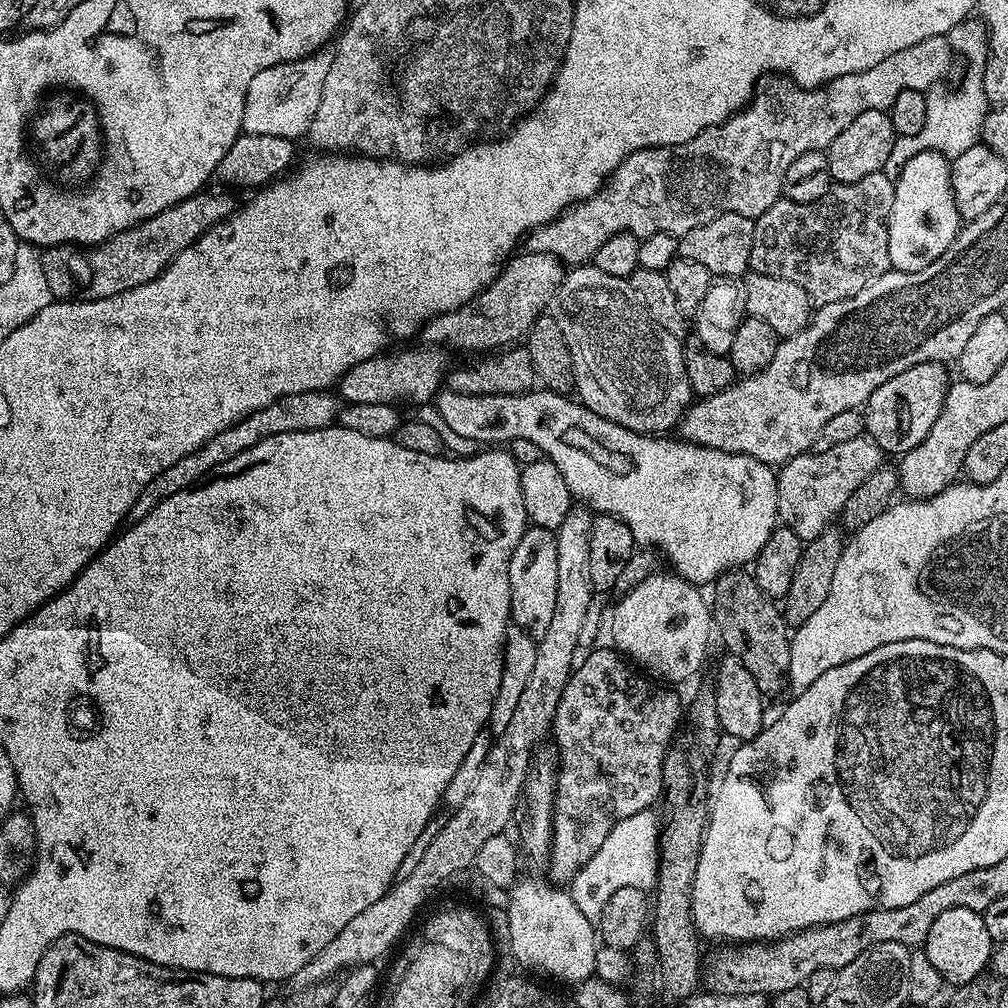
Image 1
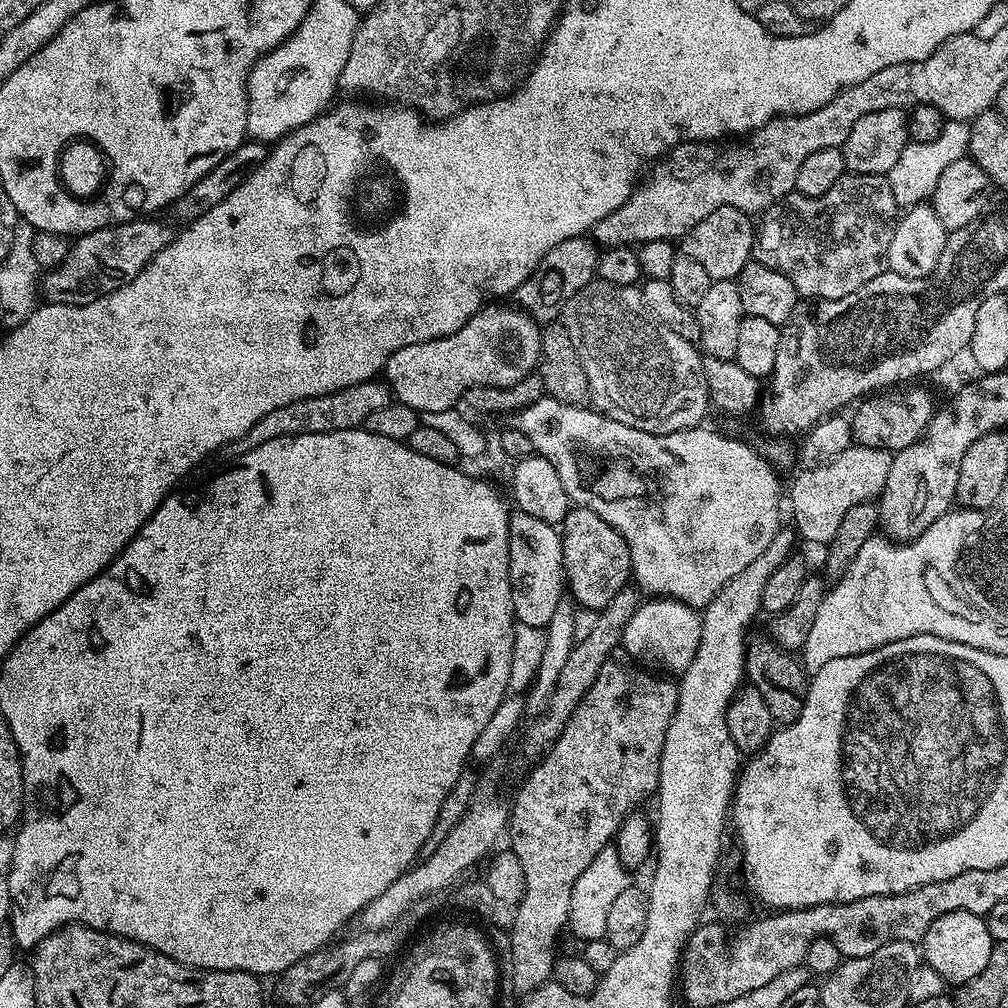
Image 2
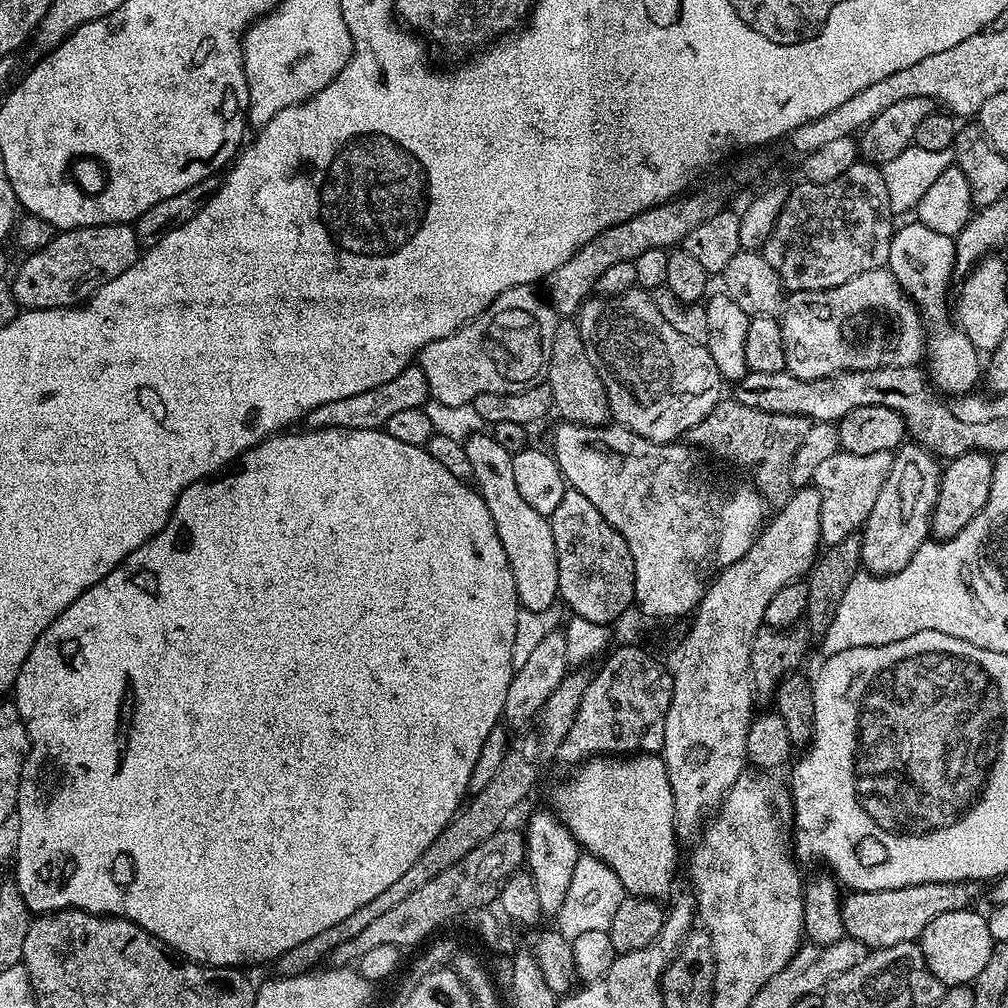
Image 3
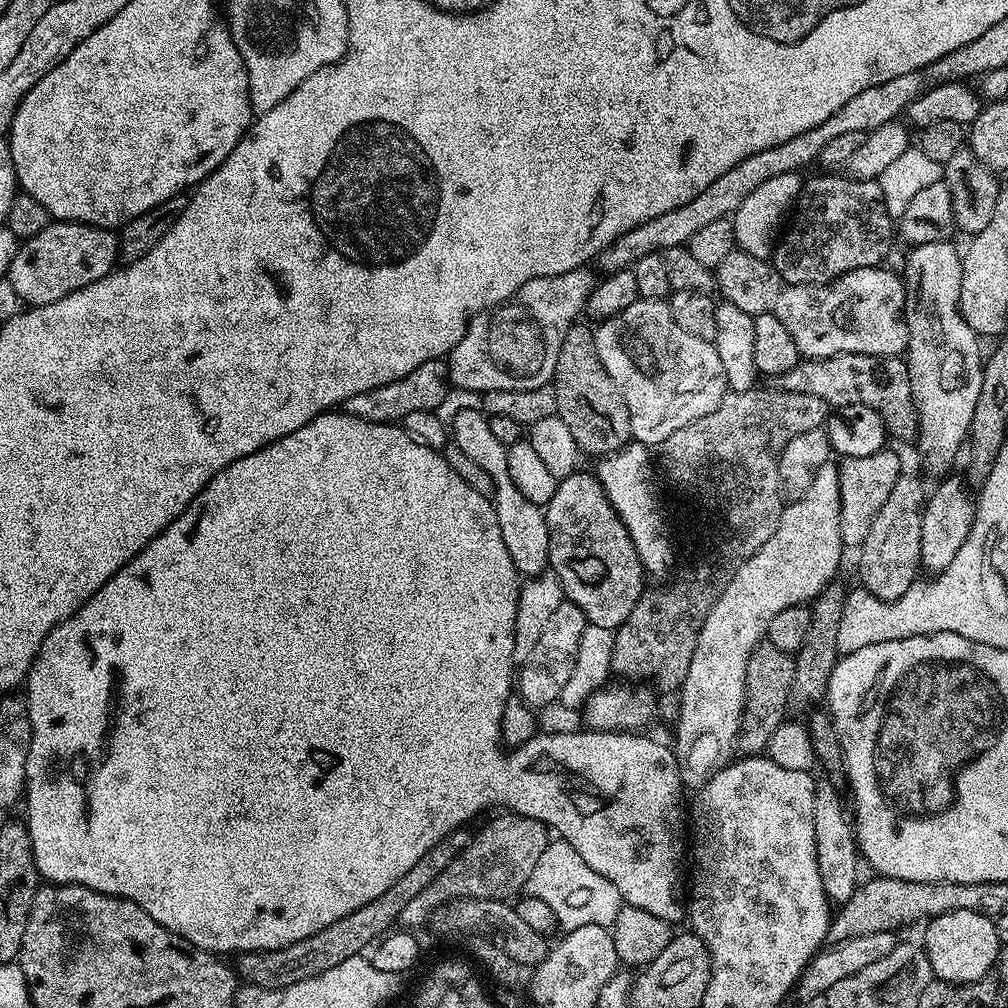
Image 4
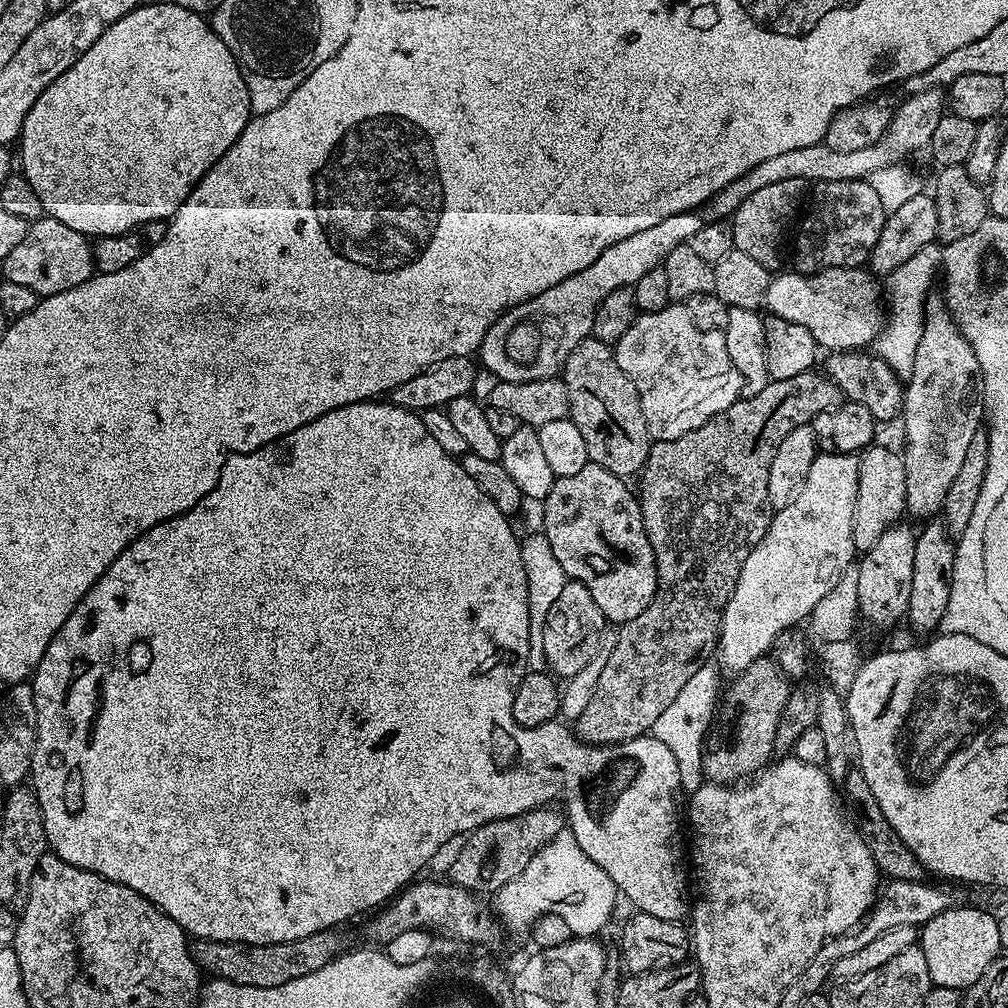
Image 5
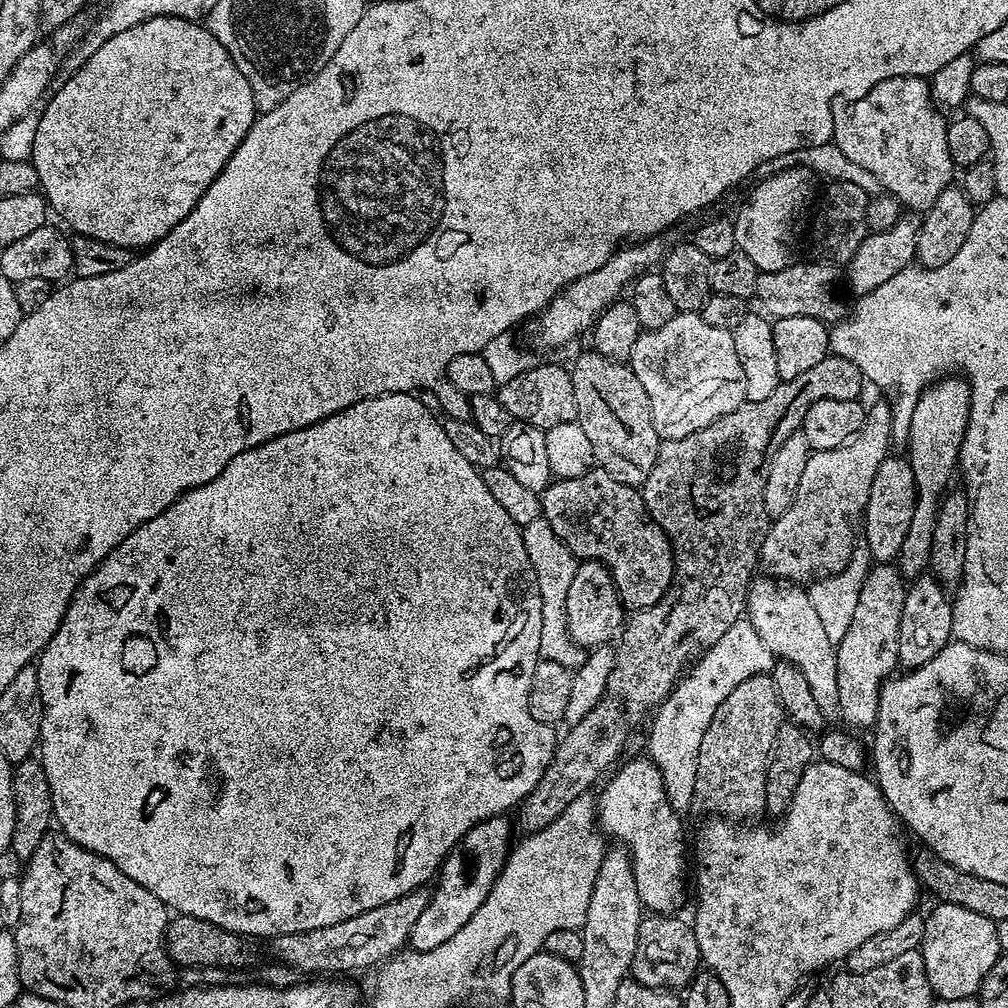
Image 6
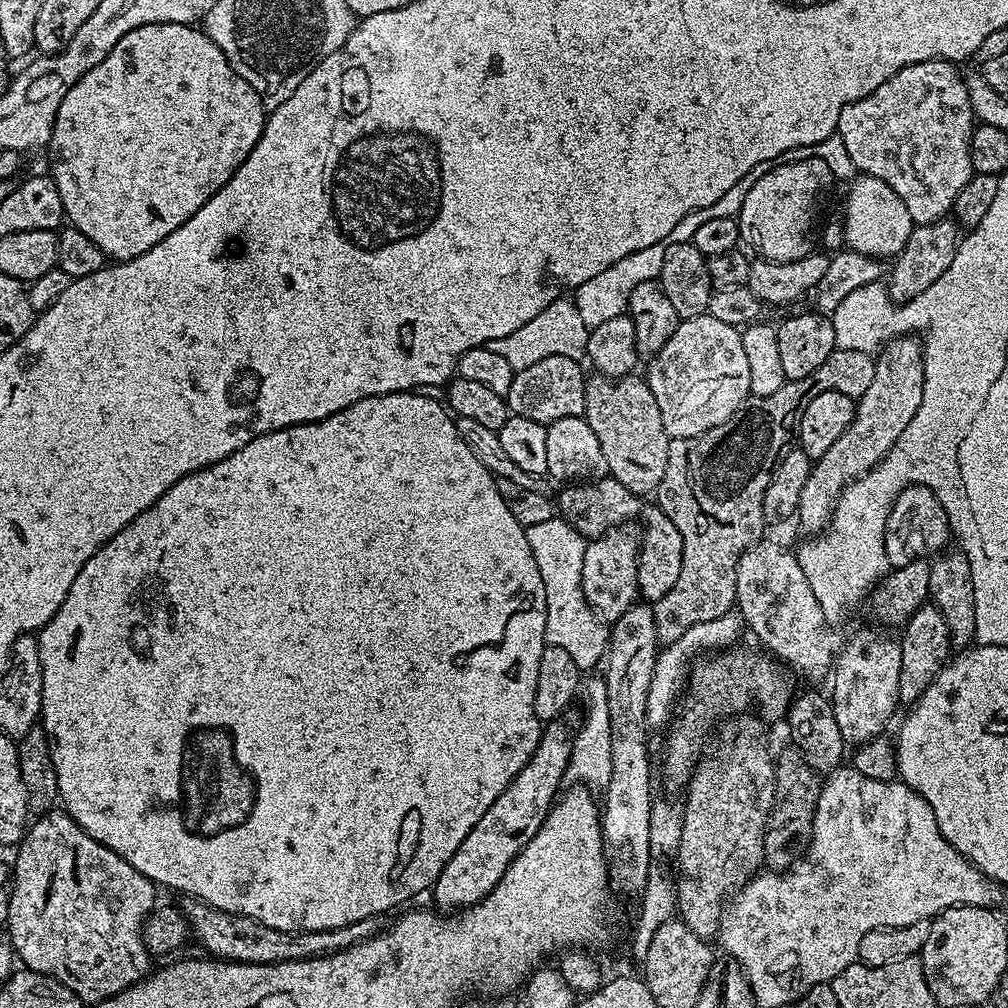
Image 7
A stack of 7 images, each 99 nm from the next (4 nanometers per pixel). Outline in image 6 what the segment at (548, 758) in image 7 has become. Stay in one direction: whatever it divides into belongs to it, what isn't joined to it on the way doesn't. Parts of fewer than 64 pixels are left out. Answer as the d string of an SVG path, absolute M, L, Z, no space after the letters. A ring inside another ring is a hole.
M504 814L491 816L489 820L471 828L452 847L452 852L444 859L435 877L436 889L431 889L426 910L422 910L418 922L414 922L414 930L410 930L408 935L411 951L425 952L434 950L434 946L442 946L442 942L454 938L454 934L458 934L458 930L462 930L462 926L466 926L466 922L470 922L470 918L478 914L478 906L486 902L514 844L514 824L508 818Z

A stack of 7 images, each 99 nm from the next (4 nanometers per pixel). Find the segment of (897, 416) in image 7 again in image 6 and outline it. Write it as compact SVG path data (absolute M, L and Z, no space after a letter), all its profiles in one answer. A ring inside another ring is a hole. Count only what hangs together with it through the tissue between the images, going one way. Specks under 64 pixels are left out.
M876 404L867 409L864 425L854 434L848 443L834 446L834 450L812 452L806 462L806 470L802 474L802 483L798 486L798 494L794 494L794 502L786 514L775 517L771 521L766 538L760 547L759 567L767 575L791 580L793 582L812 582L817 578L834 576L848 567L852 559L852 519L859 517L864 511L870 486L878 474L878 466L888 455L888 448L894 441L894 412L891 407Z

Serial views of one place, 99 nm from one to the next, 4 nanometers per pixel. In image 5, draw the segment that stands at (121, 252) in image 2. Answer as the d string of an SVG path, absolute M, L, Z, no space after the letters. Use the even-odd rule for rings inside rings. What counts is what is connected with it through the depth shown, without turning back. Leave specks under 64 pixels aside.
M43 215L28 225L26 238L6 254L2 262L3 279L9 284L27 286L41 298L62 294L66 290L74 290L74 286L82 286L94 274L92 262L93 241L78 230L70 230L62 222L50 215Z

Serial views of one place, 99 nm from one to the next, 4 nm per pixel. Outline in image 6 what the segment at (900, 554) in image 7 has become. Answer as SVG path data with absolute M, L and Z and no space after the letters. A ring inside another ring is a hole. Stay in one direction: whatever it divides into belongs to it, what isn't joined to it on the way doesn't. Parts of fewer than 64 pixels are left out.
M890 454L878 466L878 474L870 486L868 501L862 513L864 520L864 540L868 543L867 553L876 564L891 564L899 557L902 542L912 528L916 516L916 492L912 467L903 455Z

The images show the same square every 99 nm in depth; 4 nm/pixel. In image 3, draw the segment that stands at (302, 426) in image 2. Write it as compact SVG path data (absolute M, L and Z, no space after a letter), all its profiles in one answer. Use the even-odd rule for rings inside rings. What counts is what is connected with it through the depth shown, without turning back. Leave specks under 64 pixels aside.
M410 366L406 370L402 370L398 374L398 378L390 378L390 382L382 382L382 386L374 386L374 390L362 390L362 394L350 394L350 398L338 398L335 402L325 402L323 406L318 406L318 410L310 410L306 417L306 424L312 430L318 428L341 428L342 430L383 429L384 424L390 422L390 417L393 414L398 414L398 410L423 408L429 399L426 374L422 374L419 366Z

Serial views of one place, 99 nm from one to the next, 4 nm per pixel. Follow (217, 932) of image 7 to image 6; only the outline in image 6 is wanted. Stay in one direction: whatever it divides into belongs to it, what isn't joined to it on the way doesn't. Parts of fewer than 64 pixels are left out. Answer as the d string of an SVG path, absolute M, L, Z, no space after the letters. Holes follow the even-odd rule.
M427 887L415 888L410 894L402 894L402 898L394 898L394 902L386 902L386 906L374 906L374 910L366 910L366 914L358 914L354 918L346 918L346 922L337 922L335 926L273 936L270 944L276 955L275 963L291 968L297 974L305 972L308 975L305 977L308 978L328 974L324 972L375 969L384 961L392 959L408 944L410 930L414 930L414 922L418 922L422 910L426 910L429 895Z

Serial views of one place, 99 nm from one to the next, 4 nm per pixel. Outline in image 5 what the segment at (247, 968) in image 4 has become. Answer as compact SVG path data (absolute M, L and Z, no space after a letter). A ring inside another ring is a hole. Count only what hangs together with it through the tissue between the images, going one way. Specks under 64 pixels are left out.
M327 928L318 934L310 934L310 938L281 944L235 944L217 940L196 940L194 955L201 969L215 979L238 982L238 986L269 988L294 982L294 978L302 978L302 974L314 974L314 970L322 970L322 966L335 960L346 948L338 933L336 928Z

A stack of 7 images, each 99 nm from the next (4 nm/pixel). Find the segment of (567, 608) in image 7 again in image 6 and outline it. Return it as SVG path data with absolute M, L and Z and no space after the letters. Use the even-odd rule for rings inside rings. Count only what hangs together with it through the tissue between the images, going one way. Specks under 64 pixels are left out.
M544 519L530 522L522 529L526 554L530 554L530 566L534 566L538 578L538 590L542 594L542 642L540 654L545 660L563 661L564 656L574 652L574 645L568 636L566 626L566 594L570 591L570 581L574 579L578 557L561 542L558 534L550 530Z

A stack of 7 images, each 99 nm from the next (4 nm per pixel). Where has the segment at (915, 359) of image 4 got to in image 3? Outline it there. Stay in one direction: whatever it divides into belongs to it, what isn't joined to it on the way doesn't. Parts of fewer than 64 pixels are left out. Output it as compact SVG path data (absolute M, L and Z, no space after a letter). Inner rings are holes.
M911 222L905 228L897 227L890 242L890 258L886 265L887 271L892 273L900 284L900 289L912 298L913 304L920 310L920 319L925 329L931 330L926 336L926 375L932 382L933 388L941 394L968 394L972 388L982 380L982 356L966 338L966 334L959 327L947 328L948 314L950 318L950 296L948 287L952 284L952 276L956 272L956 241L946 234L937 234L930 230L930 226L922 226L919 222Z

